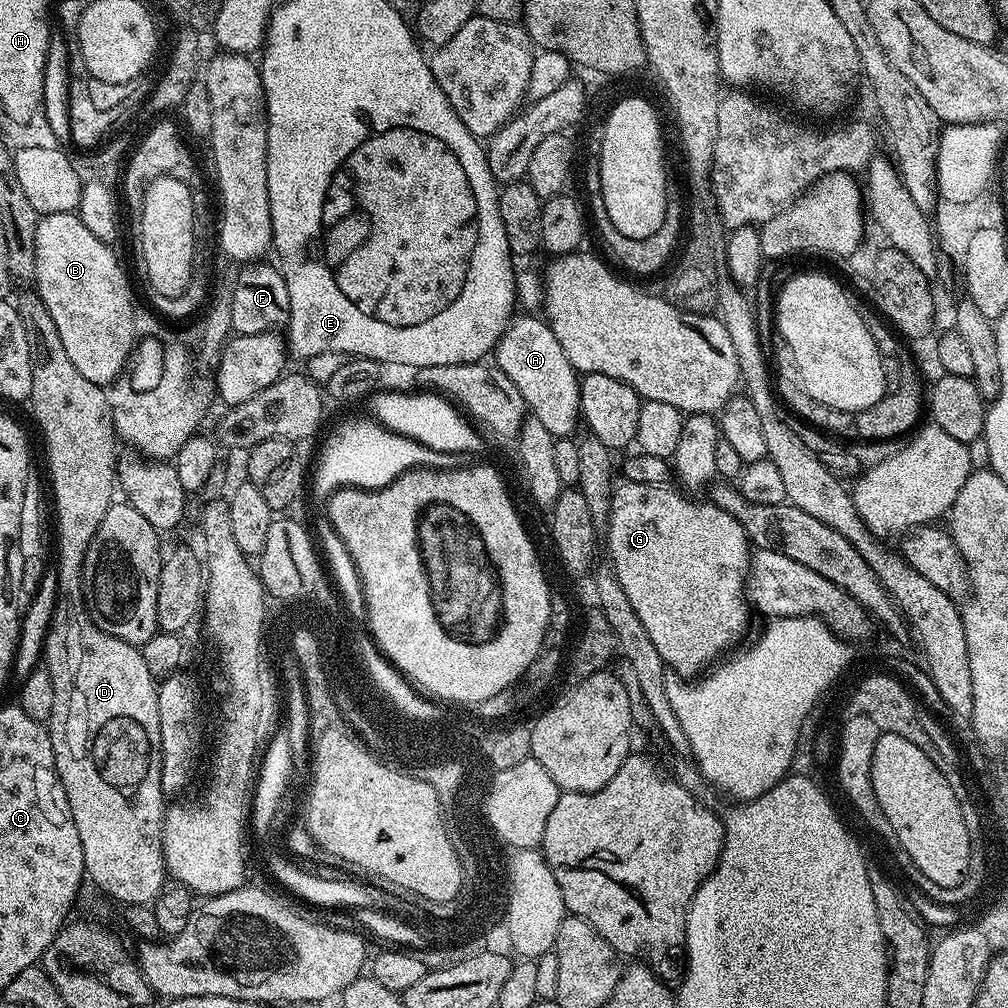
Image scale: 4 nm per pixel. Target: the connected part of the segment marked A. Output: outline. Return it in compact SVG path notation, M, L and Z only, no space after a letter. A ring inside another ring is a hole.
M516 314L513 315L508 328L501 334L500 341L496 343L494 349L494 363L497 368L518 386L518 394L522 394L524 407L550 434L557 438L568 438L573 435L576 423L581 423L580 414L580 382L572 363L566 358L562 346L558 343L558 338L554 338L554 330L550 330L548 321L536 314Z

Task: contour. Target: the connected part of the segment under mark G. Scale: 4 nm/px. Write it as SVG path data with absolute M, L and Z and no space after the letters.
M627 482L621 485L613 491L606 527L608 556L612 559L610 568L665 665L676 671L677 677L699 677L702 670L721 659L720 652L727 653L736 646L731 644L738 643L748 628L750 605L746 599L746 581L748 566L752 563L748 535L726 510L711 502L695 504L687 500L692 498L683 491L675 492L672 486Z

